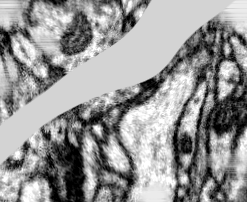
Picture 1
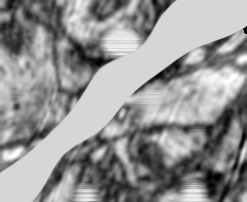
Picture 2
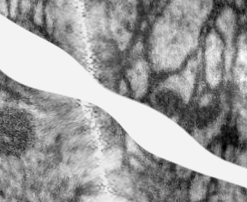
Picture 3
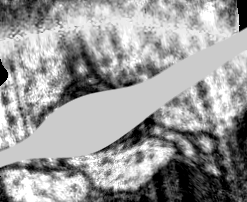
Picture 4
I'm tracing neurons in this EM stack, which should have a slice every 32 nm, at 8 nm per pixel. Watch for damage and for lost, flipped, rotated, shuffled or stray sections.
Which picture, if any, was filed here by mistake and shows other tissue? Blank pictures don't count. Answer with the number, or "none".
4

